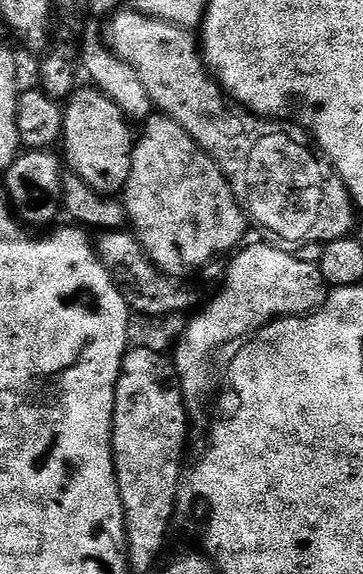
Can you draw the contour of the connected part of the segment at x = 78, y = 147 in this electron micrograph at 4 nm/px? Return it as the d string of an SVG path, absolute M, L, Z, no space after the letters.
M76 88L65 102L61 153L66 168L85 179L93 191L119 195L129 179L136 138L133 133L131 137L132 126L124 117L121 107L117 107L117 103L113 103L113 99L99 89L86 88Z

